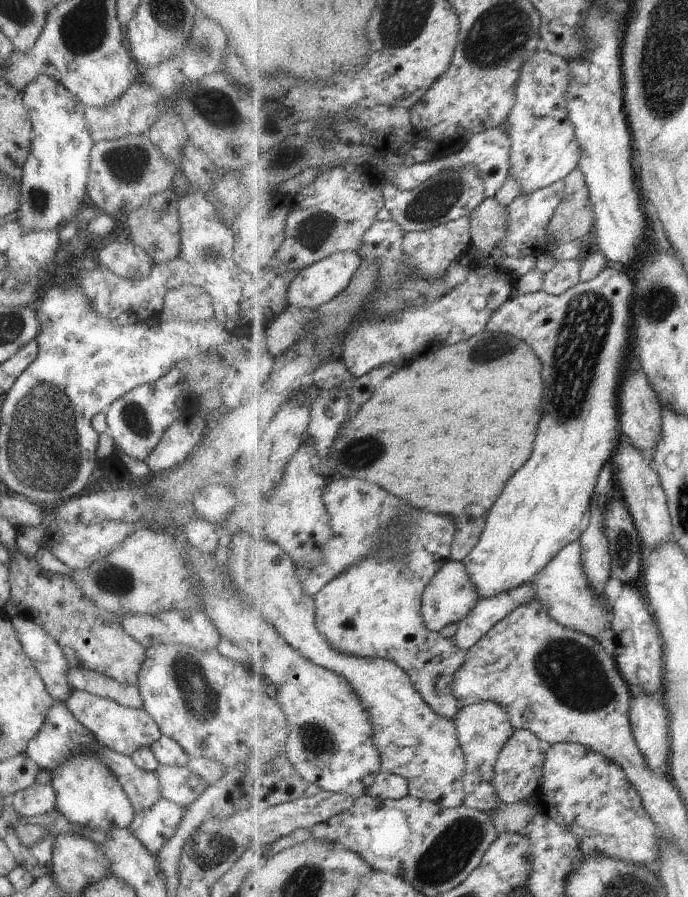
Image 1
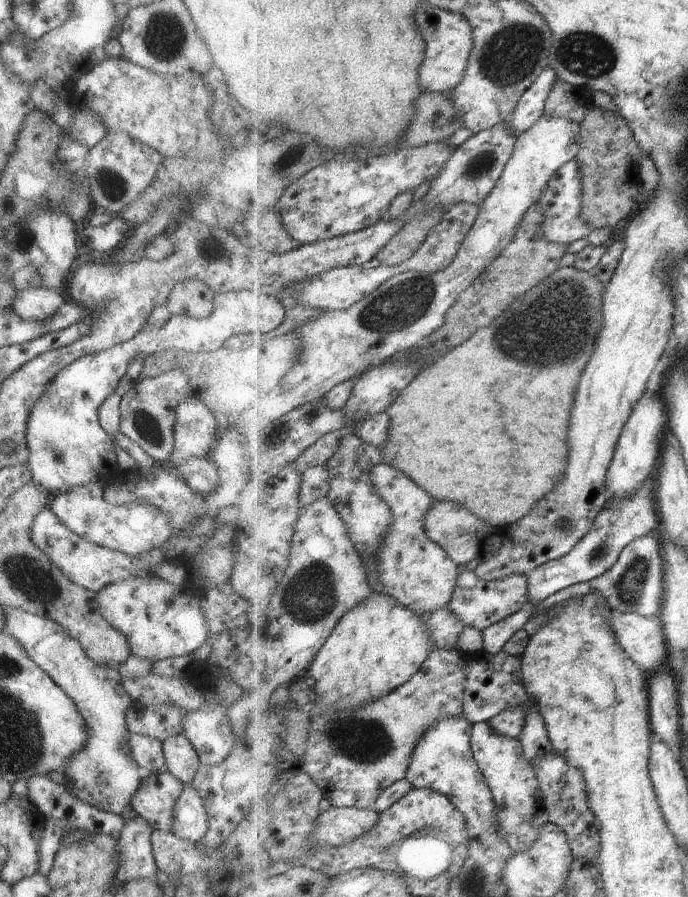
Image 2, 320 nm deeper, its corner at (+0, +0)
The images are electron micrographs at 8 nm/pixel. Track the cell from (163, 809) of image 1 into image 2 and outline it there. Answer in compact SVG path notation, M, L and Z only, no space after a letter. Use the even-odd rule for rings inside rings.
M184 785L173 805L172 834L199 842L207 828L206 807L202 796L191 785Z

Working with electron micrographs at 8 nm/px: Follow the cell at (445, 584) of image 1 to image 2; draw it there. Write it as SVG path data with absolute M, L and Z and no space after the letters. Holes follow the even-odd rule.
M462 569L453 593L453 598L448 604L458 619L461 619L464 626L471 625L480 631L499 620L509 618L511 614L519 610L527 609L530 600L530 589L528 588L528 577L522 574L514 574L507 578L494 581L484 581L475 572Z

